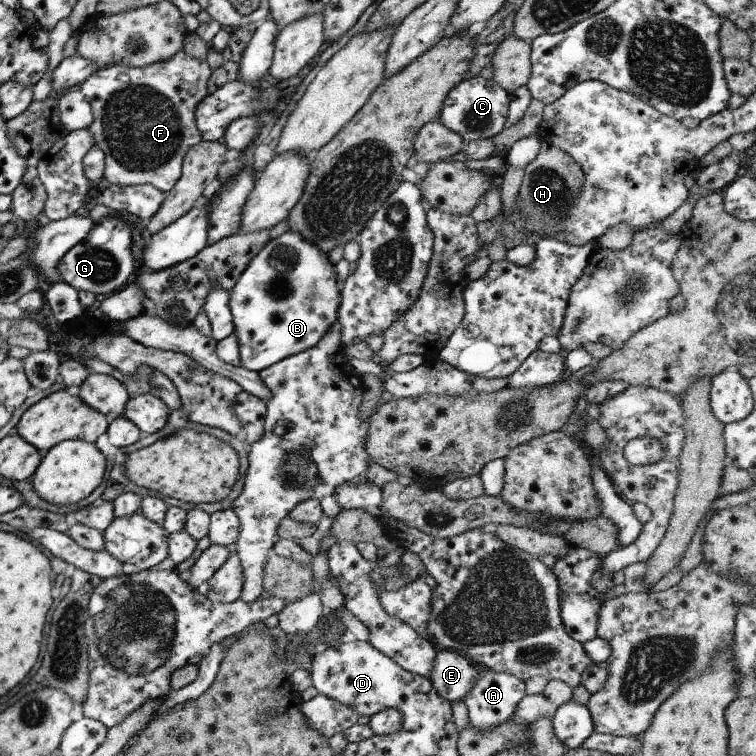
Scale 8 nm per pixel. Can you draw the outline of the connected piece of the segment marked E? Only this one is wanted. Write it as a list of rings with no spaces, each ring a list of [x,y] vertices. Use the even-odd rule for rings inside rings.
[[[436,650],[427,678],[433,692],[445,701],[463,702],[471,692],[481,668],[453,650]]]

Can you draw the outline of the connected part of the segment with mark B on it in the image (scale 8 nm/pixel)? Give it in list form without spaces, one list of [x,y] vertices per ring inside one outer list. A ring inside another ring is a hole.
[[[287,230],[276,238],[268,238],[265,242],[265,246],[249,260],[245,270],[241,273],[241,276],[235,282],[235,286],[232,286],[228,293],[228,306],[233,322],[233,332],[235,332],[235,338],[239,342],[239,360],[241,360],[241,367],[258,373],[260,370],[283,360],[289,358],[294,354],[299,354],[304,350],[309,350],[312,346],[315,346],[323,334],[327,334],[327,330],[331,328],[331,325],[336,321],[338,317],[338,306],[340,301],[340,286],[335,274],[335,268],[328,261],[327,254],[319,252],[315,246],[311,246],[311,242],[307,242],[297,234],[297,232],[291,232]]]

